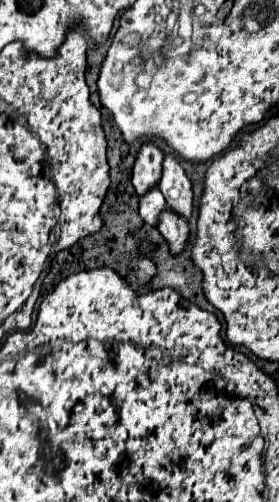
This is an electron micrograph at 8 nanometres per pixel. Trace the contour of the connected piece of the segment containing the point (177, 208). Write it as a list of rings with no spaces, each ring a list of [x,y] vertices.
[[[165,155],[163,161],[163,177],[161,177],[161,185],[159,185],[161,193],[167,199],[167,207],[171,211],[175,211],[177,215],[189,219],[193,213],[193,189],[191,189],[191,181],[185,175],[183,167],[179,165],[179,161],[171,155]]]

